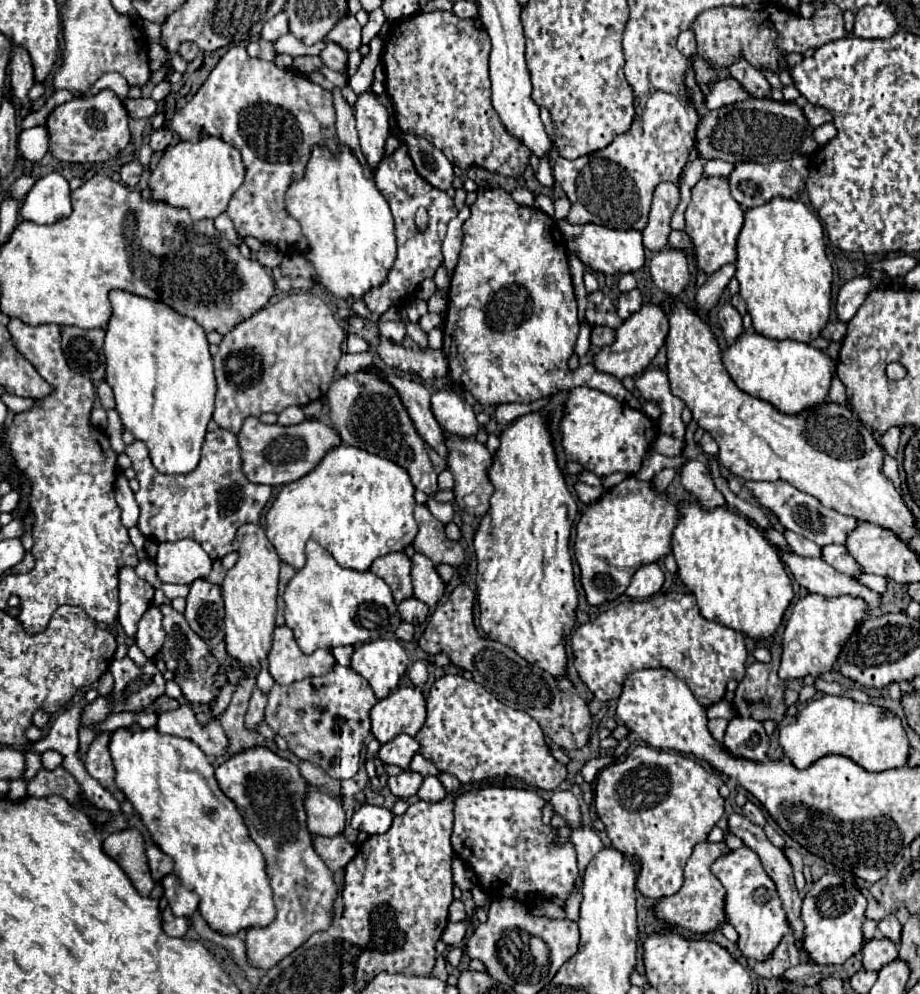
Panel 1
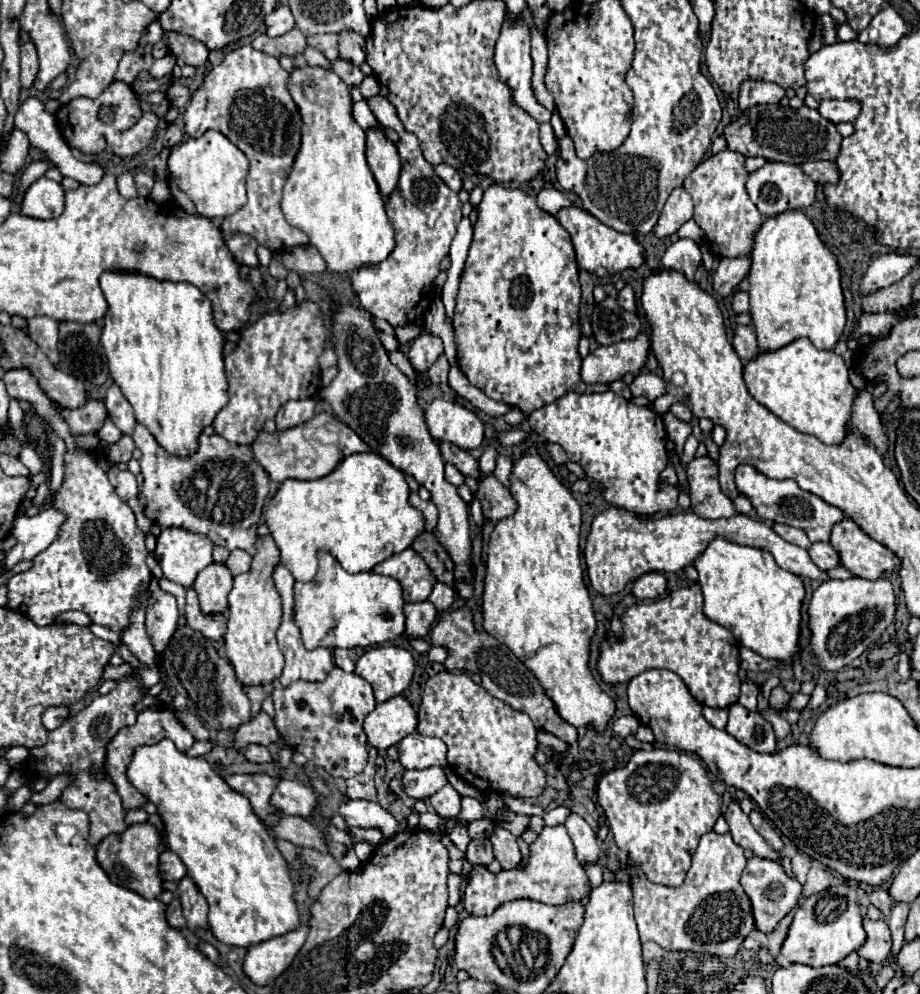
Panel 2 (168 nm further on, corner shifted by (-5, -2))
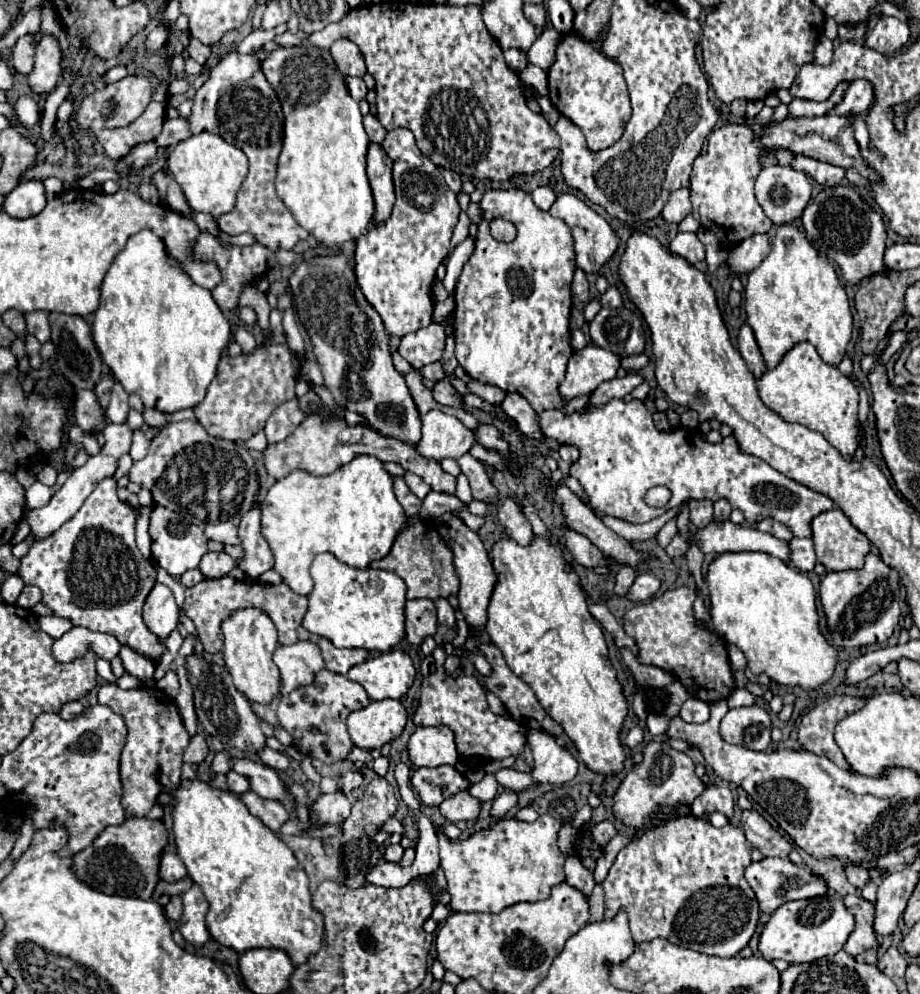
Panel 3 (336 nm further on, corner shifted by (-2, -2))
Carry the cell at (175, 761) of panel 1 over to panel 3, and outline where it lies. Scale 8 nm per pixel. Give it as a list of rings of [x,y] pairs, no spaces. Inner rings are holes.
[[[159,775],[159,781],[171,787],[171,791],[175,793],[173,833],[177,855],[183,859],[189,877],[203,889],[209,901],[205,923],[211,937],[217,943],[239,953],[249,949],[281,949],[289,955],[295,967],[307,963],[307,959],[323,947],[325,927],[323,915],[311,905],[309,877],[295,859],[293,851],[289,851],[279,835],[275,831],[269,831],[269,827],[265,827],[261,819],[253,817],[235,793],[213,789],[199,779],[181,781],[179,787],[173,787],[173,783],[165,775]]]

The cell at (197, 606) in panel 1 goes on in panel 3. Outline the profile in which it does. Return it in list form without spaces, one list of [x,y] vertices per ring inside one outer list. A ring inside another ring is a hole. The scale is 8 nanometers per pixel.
[[[209,551],[209,553],[205,553],[203,559],[201,559],[201,565],[199,565],[199,569],[203,571],[203,575],[207,579],[225,577],[233,567],[235,567],[235,561],[225,551],[219,551],[219,553]]]

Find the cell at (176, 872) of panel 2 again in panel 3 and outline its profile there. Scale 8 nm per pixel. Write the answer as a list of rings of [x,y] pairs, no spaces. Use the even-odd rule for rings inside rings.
[[[163,853],[161,867],[159,867],[159,877],[167,883],[177,883],[177,881],[187,877],[187,869],[185,869],[185,865],[179,859],[177,853]]]

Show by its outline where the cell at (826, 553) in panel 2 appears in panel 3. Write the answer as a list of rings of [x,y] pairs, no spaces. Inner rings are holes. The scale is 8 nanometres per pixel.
[[[793,537],[789,541],[789,549],[791,549],[791,563],[799,569],[799,571],[813,571],[817,557],[813,551],[813,541],[809,537],[801,539],[801,537]]]

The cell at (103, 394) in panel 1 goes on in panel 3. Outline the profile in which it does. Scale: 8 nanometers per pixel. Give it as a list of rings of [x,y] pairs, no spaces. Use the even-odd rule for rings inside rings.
[[[115,383],[113,391],[111,391],[111,401],[107,407],[107,419],[111,423],[123,423],[127,419],[127,411],[129,411],[129,403],[127,403],[127,393],[123,389],[121,383]]]

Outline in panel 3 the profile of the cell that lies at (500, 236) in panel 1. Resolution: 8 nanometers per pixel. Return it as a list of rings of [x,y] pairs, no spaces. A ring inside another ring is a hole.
[[[489,189],[481,199],[481,207],[485,211],[485,221],[479,223],[475,251],[465,263],[453,293],[453,335],[457,341],[457,361],[473,379],[497,385],[507,393],[521,393],[537,413],[547,409],[563,409],[567,401],[561,399],[557,387],[565,377],[567,361],[573,353],[569,345],[571,279],[575,271],[571,231],[561,219],[541,211],[533,203],[531,195],[521,189]],[[495,217],[503,217],[517,227],[517,237],[511,243],[493,239],[489,221]]]

